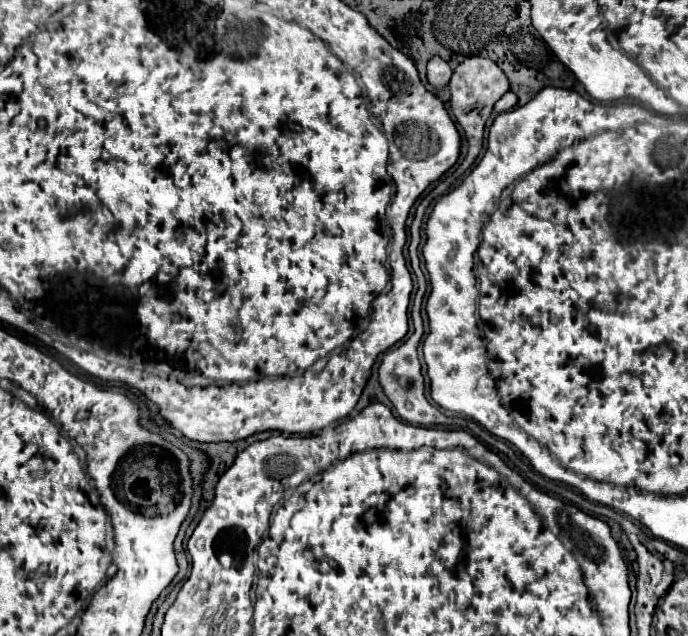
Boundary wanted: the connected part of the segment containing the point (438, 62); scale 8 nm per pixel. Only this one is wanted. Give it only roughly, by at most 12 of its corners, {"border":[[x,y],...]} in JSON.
{"border":[[444,59],[428,61],[428,83],[444,89],[452,79],[452,69]]}

